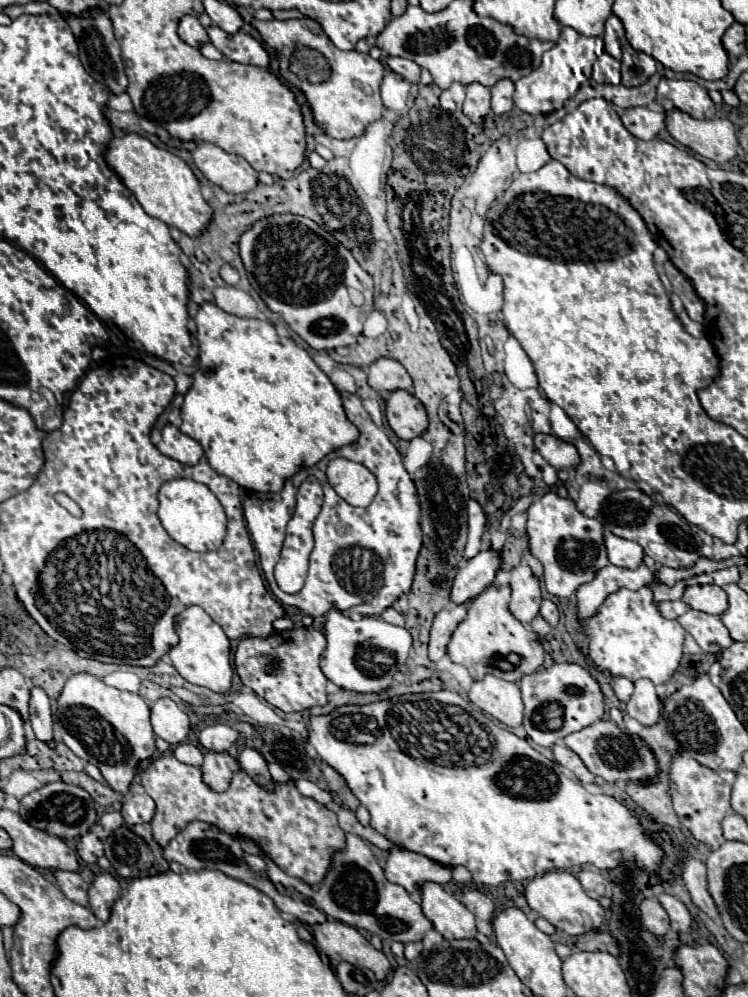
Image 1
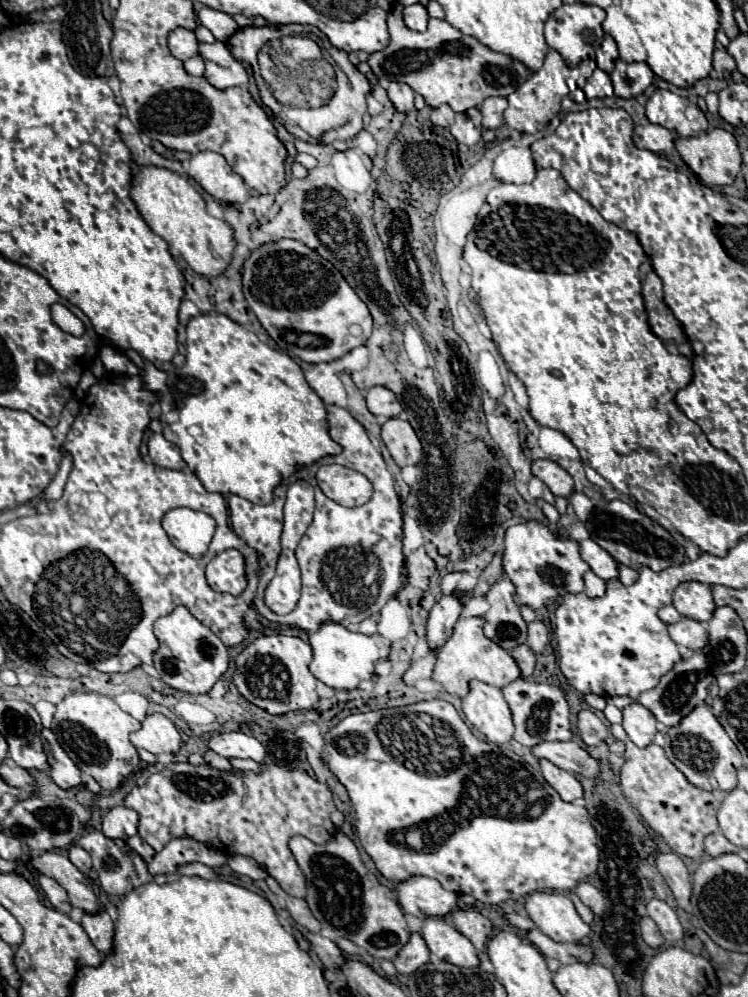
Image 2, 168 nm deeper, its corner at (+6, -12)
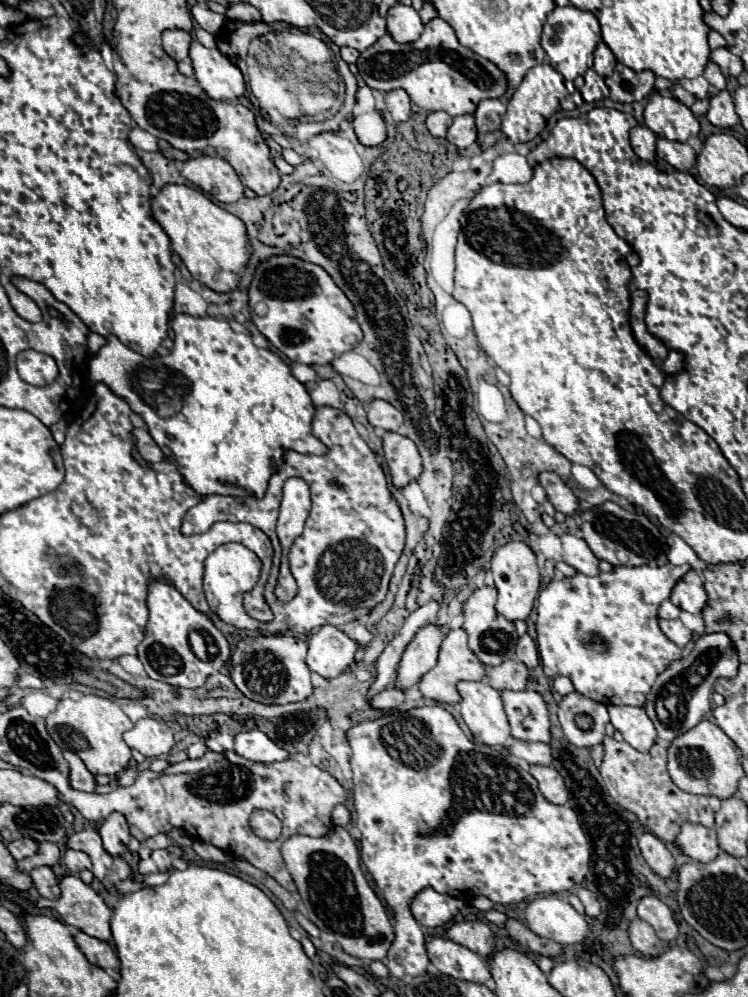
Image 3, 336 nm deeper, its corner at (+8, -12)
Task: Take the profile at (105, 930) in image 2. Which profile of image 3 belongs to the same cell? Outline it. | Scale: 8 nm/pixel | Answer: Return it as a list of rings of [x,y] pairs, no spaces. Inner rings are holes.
[[[71,928],[71,932],[73,932],[73,938],[77,942],[77,948],[87,956],[87,960],[91,960],[91,964],[95,964],[103,970],[119,972],[119,958],[115,956],[113,948],[107,942],[91,938],[77,928]]]

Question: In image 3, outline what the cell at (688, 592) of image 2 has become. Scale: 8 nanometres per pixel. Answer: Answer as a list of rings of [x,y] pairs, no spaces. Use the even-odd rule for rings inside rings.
[[[689,570],[675,584],[675,588],[671,592],[671,602],[675,606],[679,606],[681,610],[687,610],[695,616],[701,616],[701,610],[707,604],[707,592],[703,588],[703,578],[695,570]]]

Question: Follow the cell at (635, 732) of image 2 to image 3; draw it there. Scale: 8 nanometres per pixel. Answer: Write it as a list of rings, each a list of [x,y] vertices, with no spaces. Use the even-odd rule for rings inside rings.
[[[609,706],[609,714],[615,730],[619,730],[623,734],[623,740],[635,750],[647,752],[655,744],[657,732],[643,708]]]

